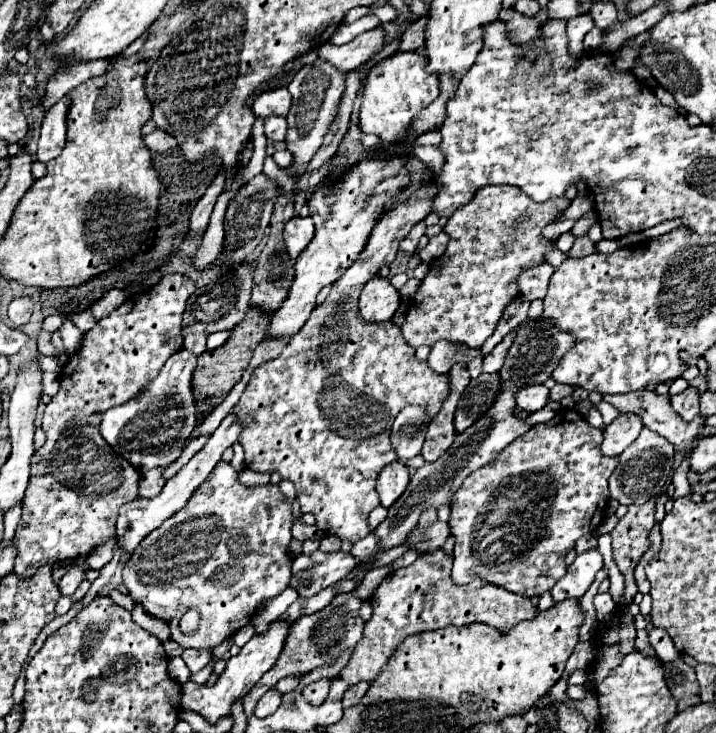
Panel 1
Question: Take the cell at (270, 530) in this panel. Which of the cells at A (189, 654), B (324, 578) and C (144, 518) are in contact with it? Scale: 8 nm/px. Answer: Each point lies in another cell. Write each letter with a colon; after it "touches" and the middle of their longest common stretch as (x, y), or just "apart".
A: touches (197, 648)
B: touches (290, 572)
C: touches (178, 511)

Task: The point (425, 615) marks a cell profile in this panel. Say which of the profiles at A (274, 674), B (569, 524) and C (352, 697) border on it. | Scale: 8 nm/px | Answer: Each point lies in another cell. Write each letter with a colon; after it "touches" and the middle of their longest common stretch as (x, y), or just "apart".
A: touches (362, 634)
B: touches (482, 580)
C: touches (360, 681)

